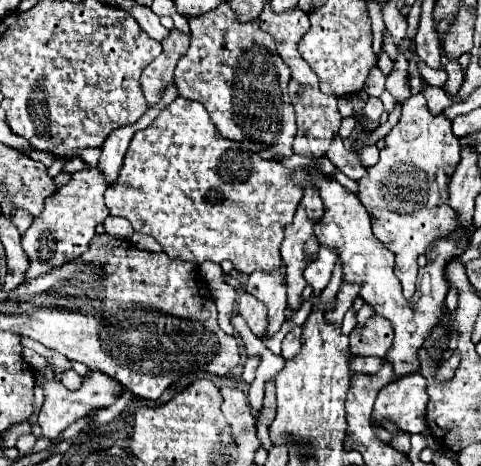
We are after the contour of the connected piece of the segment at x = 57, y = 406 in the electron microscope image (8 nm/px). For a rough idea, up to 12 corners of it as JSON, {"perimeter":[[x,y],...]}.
{"perimeter":[[90,370],[78,390],[42,380],[38,424],[46,438],[96,408],[112,406],[122,384]]}

